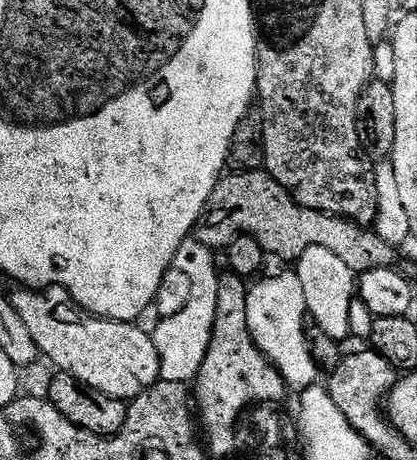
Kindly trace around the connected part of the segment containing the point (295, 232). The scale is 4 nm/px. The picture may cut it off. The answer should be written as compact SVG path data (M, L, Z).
M265 169L223 174L198 220L196 237L212 249L225 249L241 235L252 236L267 256L290 261L297 261L313 247L329 249L355 273L394 267L396 263L396 248L382 240L374 229L300 205Z

